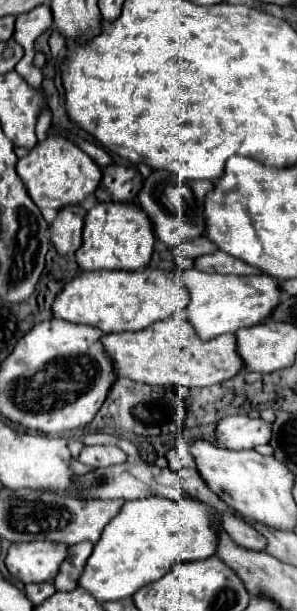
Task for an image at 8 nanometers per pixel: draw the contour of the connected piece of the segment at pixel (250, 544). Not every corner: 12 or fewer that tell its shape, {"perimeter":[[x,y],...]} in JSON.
{"perimeter":[[224,513],[224,531],[238,547],[264,551],[266,539],[248,523]]}

